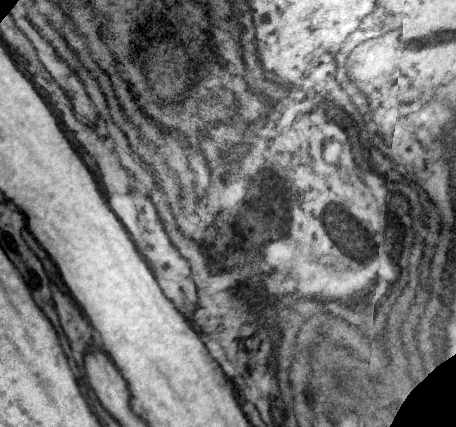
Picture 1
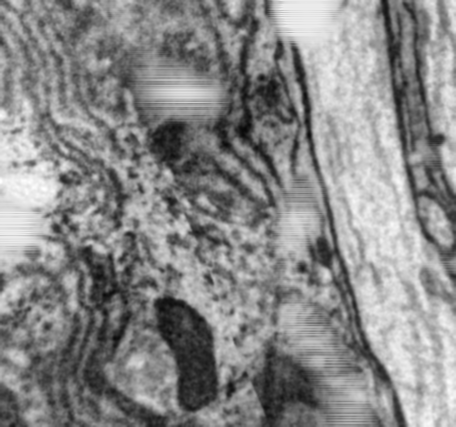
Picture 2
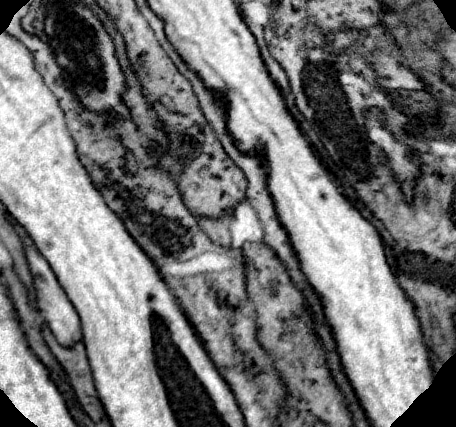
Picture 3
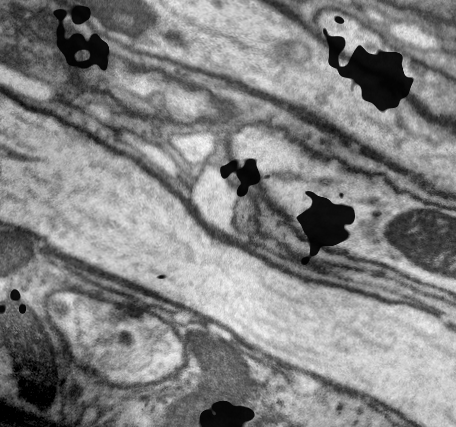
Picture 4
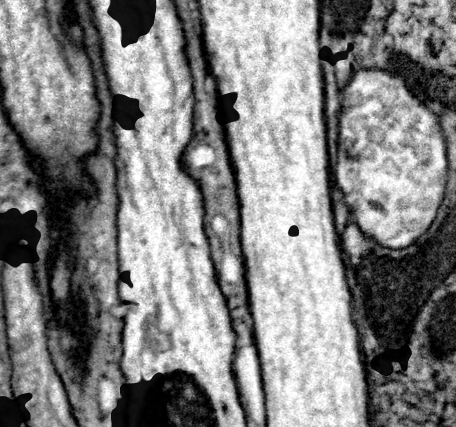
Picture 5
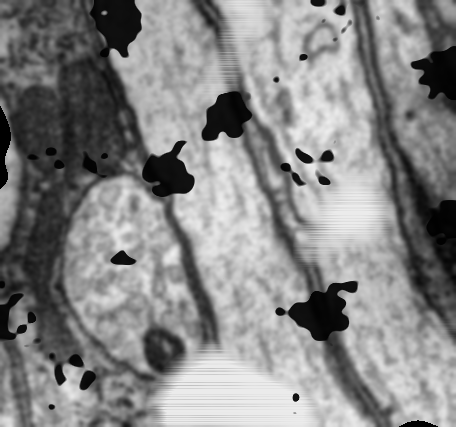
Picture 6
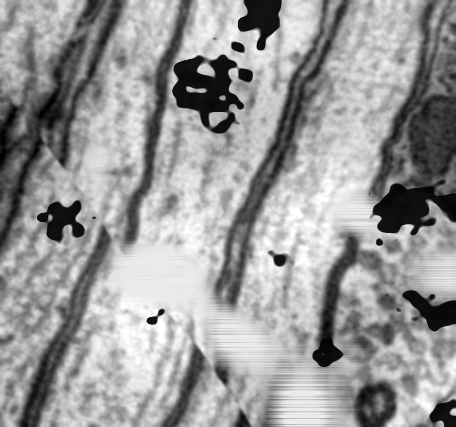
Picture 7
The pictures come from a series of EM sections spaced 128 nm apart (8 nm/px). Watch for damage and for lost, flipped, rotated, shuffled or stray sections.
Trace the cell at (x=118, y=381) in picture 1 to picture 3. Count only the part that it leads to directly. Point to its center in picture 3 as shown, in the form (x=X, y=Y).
(x=63, y=320)

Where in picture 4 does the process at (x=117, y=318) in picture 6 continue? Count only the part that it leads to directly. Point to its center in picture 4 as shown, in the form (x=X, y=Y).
(x=131, y=346)

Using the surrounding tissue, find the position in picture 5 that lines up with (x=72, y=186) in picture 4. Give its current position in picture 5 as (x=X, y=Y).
(x=261, y=61)

